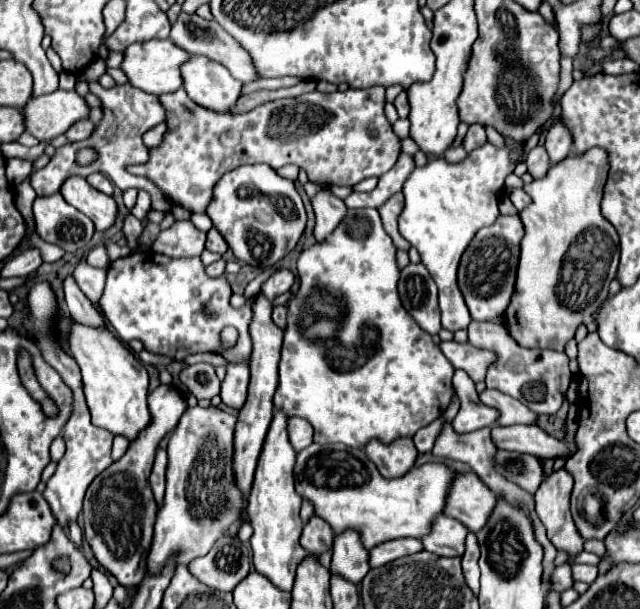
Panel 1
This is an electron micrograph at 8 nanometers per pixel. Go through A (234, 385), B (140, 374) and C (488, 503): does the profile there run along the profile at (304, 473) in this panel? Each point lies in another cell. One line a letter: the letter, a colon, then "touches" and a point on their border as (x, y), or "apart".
A: apart
B: apart
C: touches (448, 493)

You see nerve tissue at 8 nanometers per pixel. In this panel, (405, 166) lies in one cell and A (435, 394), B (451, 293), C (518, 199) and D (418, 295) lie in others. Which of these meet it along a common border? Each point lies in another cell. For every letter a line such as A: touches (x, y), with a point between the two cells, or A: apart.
A: touches (362, 208)
B: touches (407, 178)
C: apart
D: apart

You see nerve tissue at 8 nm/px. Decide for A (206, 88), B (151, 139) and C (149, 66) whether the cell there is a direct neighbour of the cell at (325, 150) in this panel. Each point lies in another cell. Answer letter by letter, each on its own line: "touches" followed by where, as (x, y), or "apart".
A: touches (205, 106)
B: touches (161, 136)
C: touches (170, 92)

